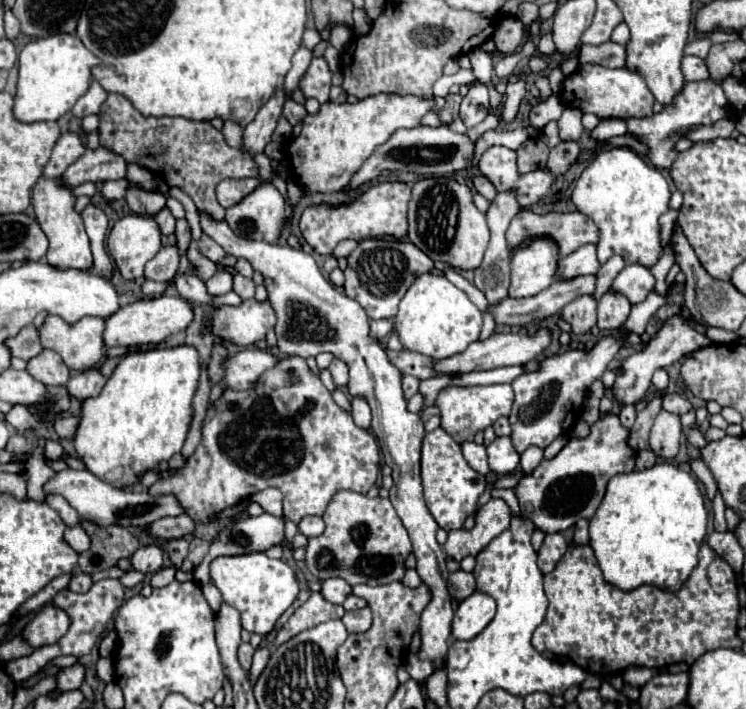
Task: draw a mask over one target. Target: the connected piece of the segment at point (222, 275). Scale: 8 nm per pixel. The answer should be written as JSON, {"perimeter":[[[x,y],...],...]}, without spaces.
{"perimeter":[[[218,270],[208,282],[206,282],[206,288],[210,294],[226,294],[232,290],[232,278],[234,274],[230,274],[228,270]]]}

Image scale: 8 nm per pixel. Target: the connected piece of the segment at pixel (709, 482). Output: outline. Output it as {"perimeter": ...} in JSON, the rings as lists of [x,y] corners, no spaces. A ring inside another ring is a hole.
{"perimeter":[[[701,458],[692,459],[690,461],[690,467],[699,481],[704,485],[707,497],[712,501],[717,491],[717,484],[710,470]]]}

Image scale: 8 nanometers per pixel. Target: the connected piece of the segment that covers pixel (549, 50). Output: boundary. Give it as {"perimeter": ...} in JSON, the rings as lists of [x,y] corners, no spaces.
{"perimeter":[[[551,32],[541,35],[537,49],[545,58],[549,58],[554,54],[555,44]]]}

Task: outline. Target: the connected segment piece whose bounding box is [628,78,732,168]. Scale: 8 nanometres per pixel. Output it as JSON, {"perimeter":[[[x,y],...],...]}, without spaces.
{"perimeter":[[[712,78],[702,80],[702,82],[686,82],[684,90],[676,96],[674,104],[664,108],[660,114],[646,116],[646,118],[630,118],[628,120],[628,132],[632,132],[636,138],[648,144],[650,152],[648,158],[656,168],[670,168],[670,164],[676,158],[676,152],[672,150],[672,144],[690,128],[714,124],[722,118],[730,116],[730,102],[726,94],[722,92],[720,84],[716,84]]]}

